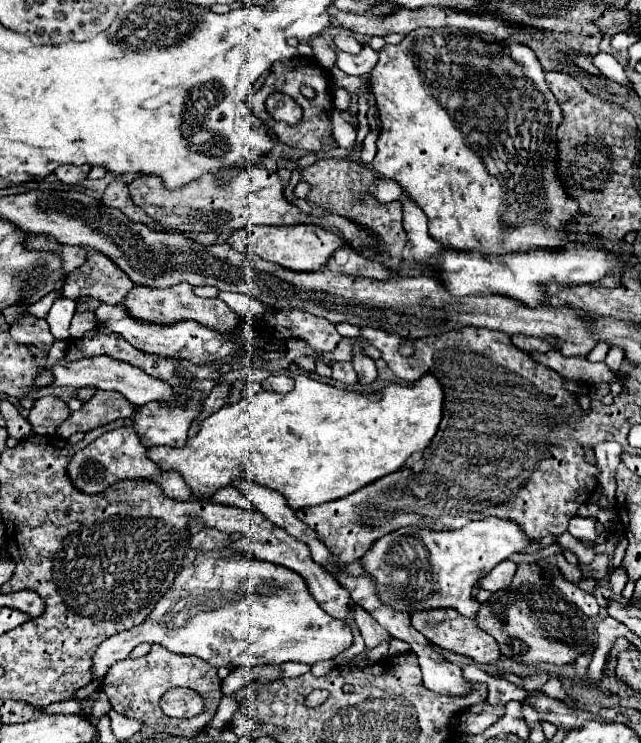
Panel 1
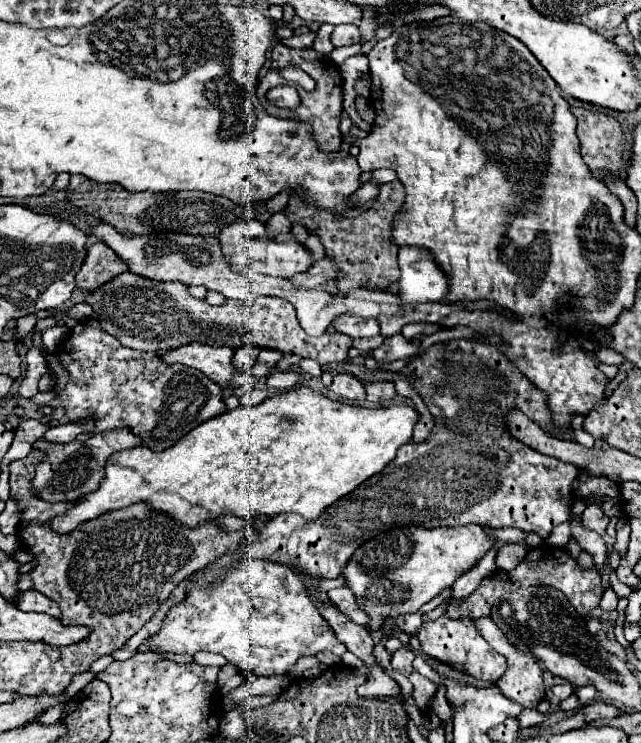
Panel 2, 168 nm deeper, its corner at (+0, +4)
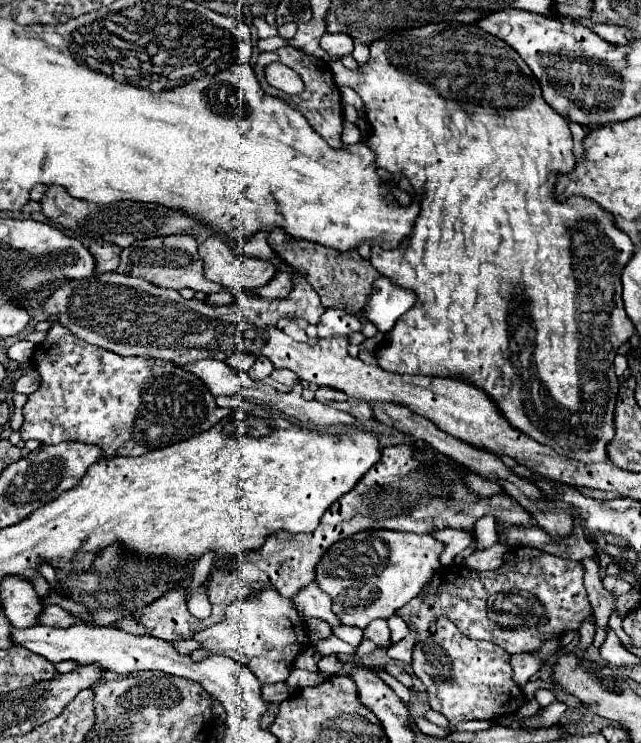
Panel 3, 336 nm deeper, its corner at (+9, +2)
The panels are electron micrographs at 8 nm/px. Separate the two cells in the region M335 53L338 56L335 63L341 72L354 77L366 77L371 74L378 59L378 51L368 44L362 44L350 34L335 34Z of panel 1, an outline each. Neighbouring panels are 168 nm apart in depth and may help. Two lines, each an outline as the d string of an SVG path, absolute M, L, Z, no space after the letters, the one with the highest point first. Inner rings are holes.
M335 34L333 39L336 49L338 48L342 52L347 52L350 55L358 54L359 51L362 51L364 45L358 42L354 36L350 36L350 34Z
M364 44L362 51L355 55L342 52L342 50L336 50L335 53L338 56L335 66L341 72L354 77L366 77L371 74L378 59L378 51L373 50L368 44Z

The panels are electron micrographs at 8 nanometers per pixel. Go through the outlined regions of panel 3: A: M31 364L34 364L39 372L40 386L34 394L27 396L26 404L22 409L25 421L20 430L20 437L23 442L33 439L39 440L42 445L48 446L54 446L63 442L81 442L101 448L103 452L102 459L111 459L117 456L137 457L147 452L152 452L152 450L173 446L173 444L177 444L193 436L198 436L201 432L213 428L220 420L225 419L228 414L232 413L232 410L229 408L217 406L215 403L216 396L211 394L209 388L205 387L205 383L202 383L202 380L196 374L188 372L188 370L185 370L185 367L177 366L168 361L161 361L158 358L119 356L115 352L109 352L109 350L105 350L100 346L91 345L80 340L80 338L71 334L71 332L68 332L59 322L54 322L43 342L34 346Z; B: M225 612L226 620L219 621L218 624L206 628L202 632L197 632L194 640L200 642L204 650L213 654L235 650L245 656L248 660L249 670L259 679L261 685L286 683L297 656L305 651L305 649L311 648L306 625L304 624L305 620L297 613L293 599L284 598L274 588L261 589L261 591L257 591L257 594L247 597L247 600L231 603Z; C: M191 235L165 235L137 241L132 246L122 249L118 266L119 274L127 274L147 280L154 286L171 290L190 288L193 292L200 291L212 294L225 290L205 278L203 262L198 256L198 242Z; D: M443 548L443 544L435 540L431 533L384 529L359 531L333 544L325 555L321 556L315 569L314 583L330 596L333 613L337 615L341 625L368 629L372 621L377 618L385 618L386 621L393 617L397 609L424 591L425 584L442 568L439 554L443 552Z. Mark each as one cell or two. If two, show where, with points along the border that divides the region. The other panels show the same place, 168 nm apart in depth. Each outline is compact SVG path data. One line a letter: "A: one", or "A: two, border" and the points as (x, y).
A: one
B: one
C: one
D: one

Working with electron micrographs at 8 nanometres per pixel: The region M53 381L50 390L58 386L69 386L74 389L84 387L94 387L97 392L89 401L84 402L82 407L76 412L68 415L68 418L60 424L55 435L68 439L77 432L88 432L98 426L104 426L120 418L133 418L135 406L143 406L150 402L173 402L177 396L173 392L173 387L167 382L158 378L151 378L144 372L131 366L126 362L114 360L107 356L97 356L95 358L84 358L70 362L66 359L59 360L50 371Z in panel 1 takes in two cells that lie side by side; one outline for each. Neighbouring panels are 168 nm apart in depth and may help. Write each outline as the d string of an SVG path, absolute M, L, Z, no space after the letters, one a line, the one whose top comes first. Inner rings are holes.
M97 356L95 358L84 358L83 360L77 360L70 362L66 359L59 360L54 364L54 367L50 371L53 381L50 386L50 390L58 388L58 386L69 386L74 389L81 389L84 387L94 387L97 391L115 391L126 400L130 401L135 406L143 406L150 402L173 402L177 399L177 396L173 392L173 387L167 382L159 380L158 378L151 378L144 372L131 366L126 362L114 360L107 356Z
M97 391L76 412L60 424L55 435L68 439L77 432L88 432L120 418L133 418L135 405L115 391Z

